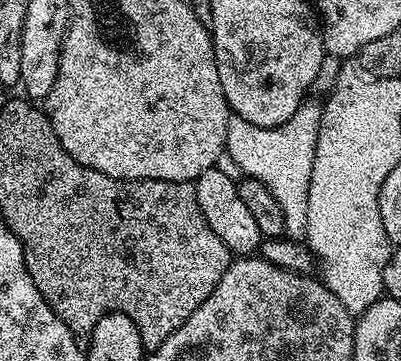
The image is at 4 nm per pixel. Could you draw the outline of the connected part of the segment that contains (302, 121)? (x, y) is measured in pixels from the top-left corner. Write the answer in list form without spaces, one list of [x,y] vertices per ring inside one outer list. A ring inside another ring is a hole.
[[[308,97],[285,121],[276,127],[258,127],[238,117],[227,127],[226,154],[240,167],[244,176],[261,181],[272,193],[276,205],[284,215],[285,235],[296,241],[306,240],[309,225],[309,181],[313,173],[313,157],[317,149],[319,122],[323,116],[323,103]]]

